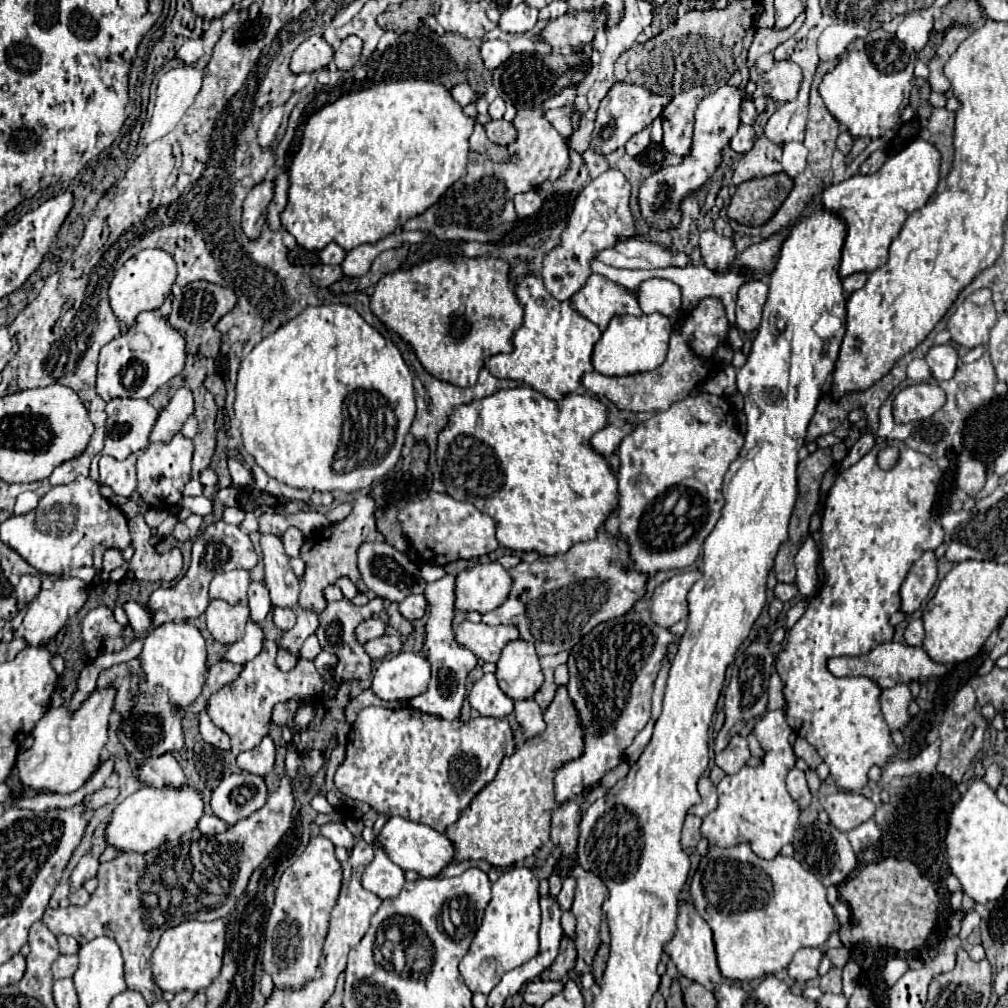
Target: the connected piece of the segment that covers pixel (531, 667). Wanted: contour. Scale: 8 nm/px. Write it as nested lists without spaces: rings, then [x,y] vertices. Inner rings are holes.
[[[514,640],[506,644],[496,666],[498,684],[514,702],[534,698],[544,682],[540,658],[534,646],[530,646],[526,640]]]

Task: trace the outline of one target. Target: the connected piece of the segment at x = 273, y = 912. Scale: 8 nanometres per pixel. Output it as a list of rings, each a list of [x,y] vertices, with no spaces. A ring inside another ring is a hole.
[[[324,836],[312,838],[304,854],[282,874],[268,914],[262,964],[276,988],[298,990],[308,980],[322,976],[322,944],[328,934],[330,912],[336,906],[340,888],[342,866],[334,856],[334,844]]]

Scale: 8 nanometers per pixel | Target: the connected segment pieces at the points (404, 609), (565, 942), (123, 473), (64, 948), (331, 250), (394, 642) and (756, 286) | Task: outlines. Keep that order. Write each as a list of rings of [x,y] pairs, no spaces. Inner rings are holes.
[[[420,594],[420,596],[410,596],[410,598],[404,598],[400,604],[398,604],[398,610],[400,614],[406,618],[406,620],[416,620],[416,618],[422,618],[424,610],[426,610],[426,598]]]
[[[564,936],[562,942],[560,942],[560,954],[556,956],[556,960],[552,962],[552,966],[548,970],[550,980],[564,980],[570,974],[570,970],[574,968],[574,962],[576,962],[574,940]]]
[[[136,454],[126,460],[100,456],[100,480],[114,490],[114,494],[130,496],[136,488]]]
[[[60,936],[58,944],[60,944],[60,952],[62,954],[76,954],[78,948],[80,948],[76,938],[72,938],[72,936]]]
[[[330,242],[320,250],[320,260],[326,264],[342,264],[344,256],[346,256],[346,252],[336,242]]]
[[[384,634],[384,636],[374,638],[368,644],[364,644],[364,648],[370,658],[386,658],[386,656],[398,654],[402,650],[402,642],[394,634]]]
[[[748,280],[738,290],[736,300],[736,326],[744,332],[758,328],[762,320],[762,308],[768,296],[768,284],[764,280]]]

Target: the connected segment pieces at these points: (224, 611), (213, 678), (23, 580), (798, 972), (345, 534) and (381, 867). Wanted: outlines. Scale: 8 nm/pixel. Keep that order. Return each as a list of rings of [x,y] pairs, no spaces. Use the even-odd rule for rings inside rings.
[[[212,600],[204,614],[206,626],[214,640],[232,644],[243,637],[250,610],[248,606],[230,606],[224,600]]]
[[[220,660],[220,662],[216,662],[214,666],[210,666],[202,694],[200,694],[198,700],[196,700],[192,706],[188,706],[184,712],[188,712],[188,710],[192,710],[192,712],[196,712],[196,714],[202,712],[204,706],[206,706],[206,700],[210,698],[210,694],[214,694],[214,692],[218,692],[222,686],[234,682],[234,680],[240,676],[240,672],[242,672],[242,664],[232,664],[232,662],[228,662],[228,660]]]
[[[20,576],[20,582],[16,586],[16,598],[18,602],[30,604],[36,594],[40,592],[40,576]]]
[[[800,948],[788,966],[788,976],[796,982],[812,980],[818,976],[820,960],[822,960],[822,952],[818,948]]]
[[[364,494],[360,498],[354,500],[354,508],[352,512],[336,524],[330,524],[326,530],[312,534],[304,540],[302,548],[300,548],[300,558],[306,564],[304,576],[300,580],[302,592],[300,592],[300,604],[310,606],[310,610],[322,612],[326,608],[326,598],[324,598],[324,588],[330,584],[336,584],[336,580],[346,574],[350,576],[350,580],[356,584],[356,588],[360,592],[368,592],[366,584],[362,582],[362,576],[358,572],[358,548],[364,542],[384,542],[384,536],[376,530],[376,508],[374,508],[374,498],[370,494]]]
[[[374,840],[374,848],[376,848],[374,860],[364,870],[362,886],[378,894],[380,898],[392,898],[404,886],[404,870],[380,850],[376,840]]]

